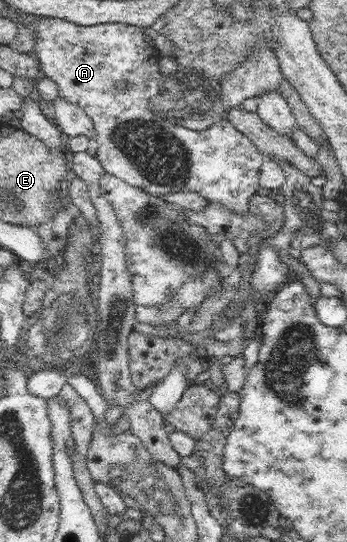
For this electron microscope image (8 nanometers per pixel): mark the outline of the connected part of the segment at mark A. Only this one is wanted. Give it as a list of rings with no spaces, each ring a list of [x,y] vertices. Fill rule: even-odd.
[[[40,16],[29,20],[25,26],[18,23],[20,30],[35,33],[34,50],[40,60],[40,77],[55,81],[59,98],[77,104],[85,110],[95,124],[95,140],[99,144],[97,159],[104,171],[122,179],[125,183],[143,188],[152,196],[163,198],[176,191],[197,191],[207,201],[231,208],[244,214],[249,210],[249,199],[260,187],[260,167],[265,158],[259,149],[243,132],[240,132],[227,117],[213,123],[209,129],[195,131],[179,124],[166,122],[161,114],[151,109],[152,99],[159,95],[161,71],[156,47],[147,43],[147,35],[142,28],[125,23],[101,23],[81,26],[55,17]]]

